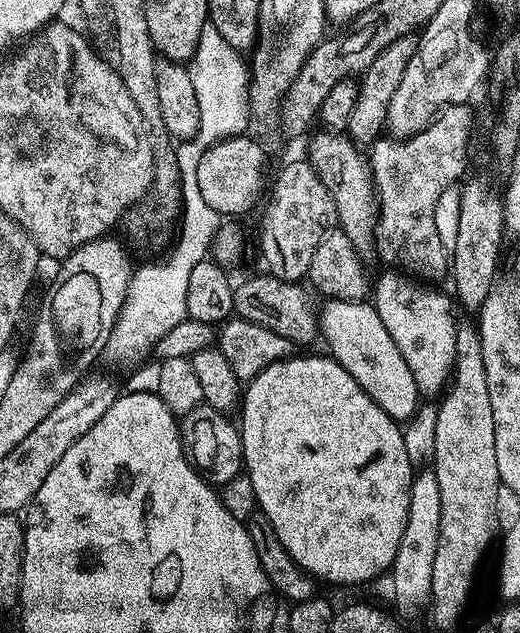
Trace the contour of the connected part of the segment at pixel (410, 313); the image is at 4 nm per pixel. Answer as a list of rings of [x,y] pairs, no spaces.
[[[385,270],[378,280],[376,277],[371,288],[372,306],[378,311],[387,333],[391,334],[392,341],[410,367],[420,395],[425,398],[436,397],[452,375],[457,325],[456,318],[453,318],[454,301],[449,301],[443,293],[433,288],[436,287],[426,286],[400,270]]]

